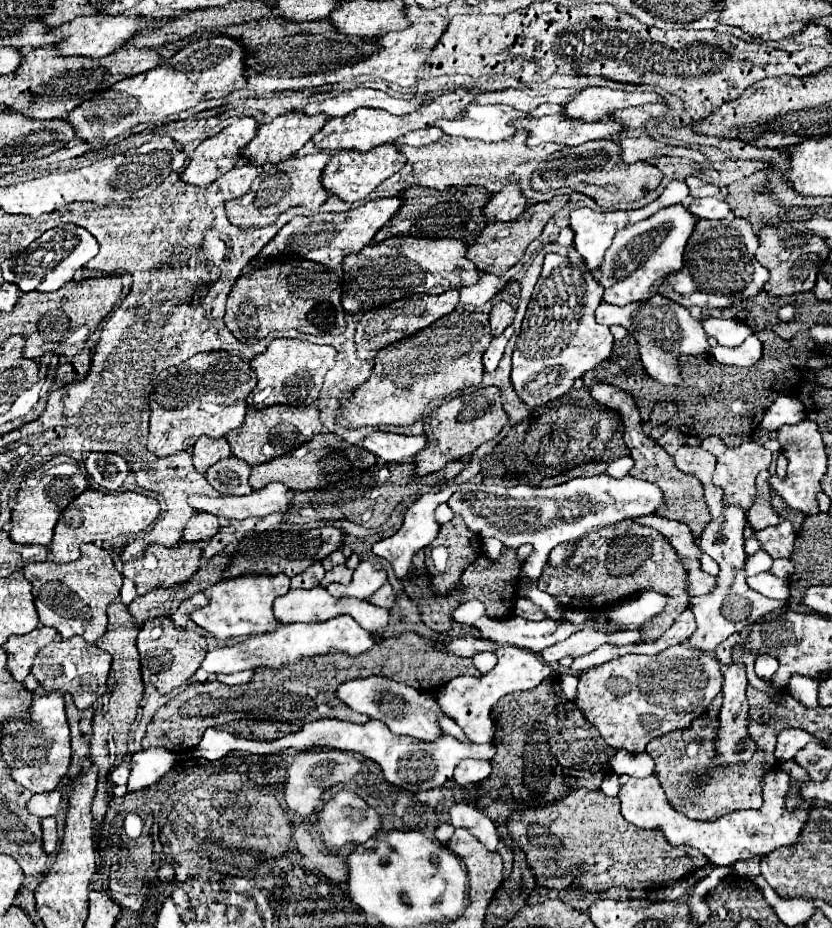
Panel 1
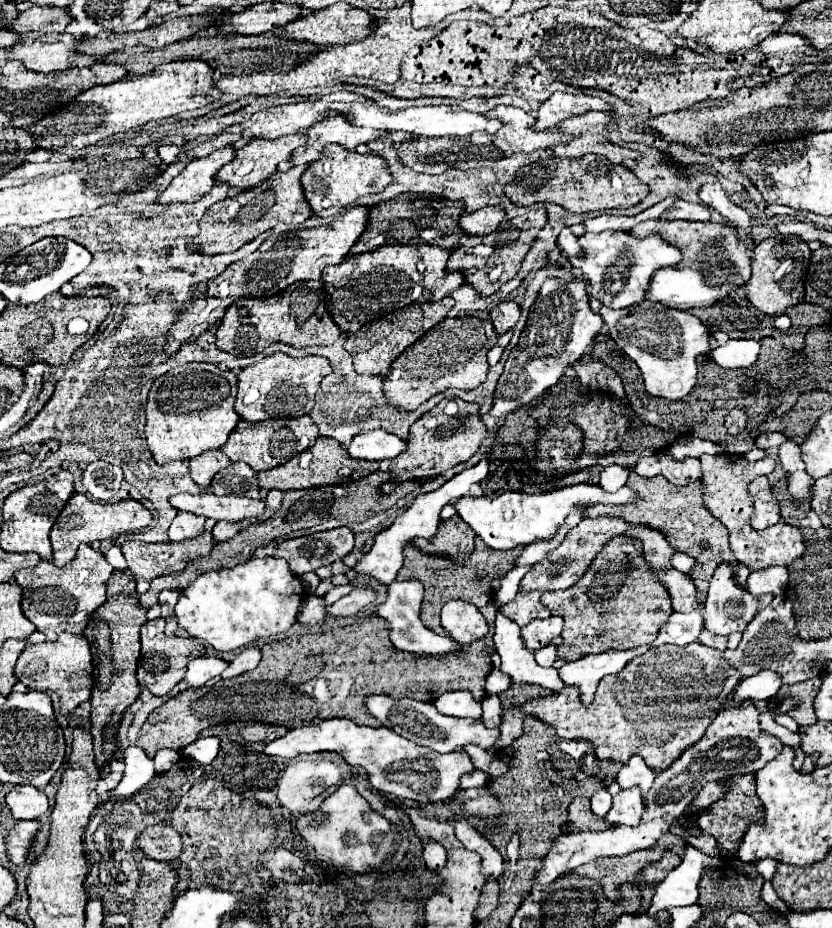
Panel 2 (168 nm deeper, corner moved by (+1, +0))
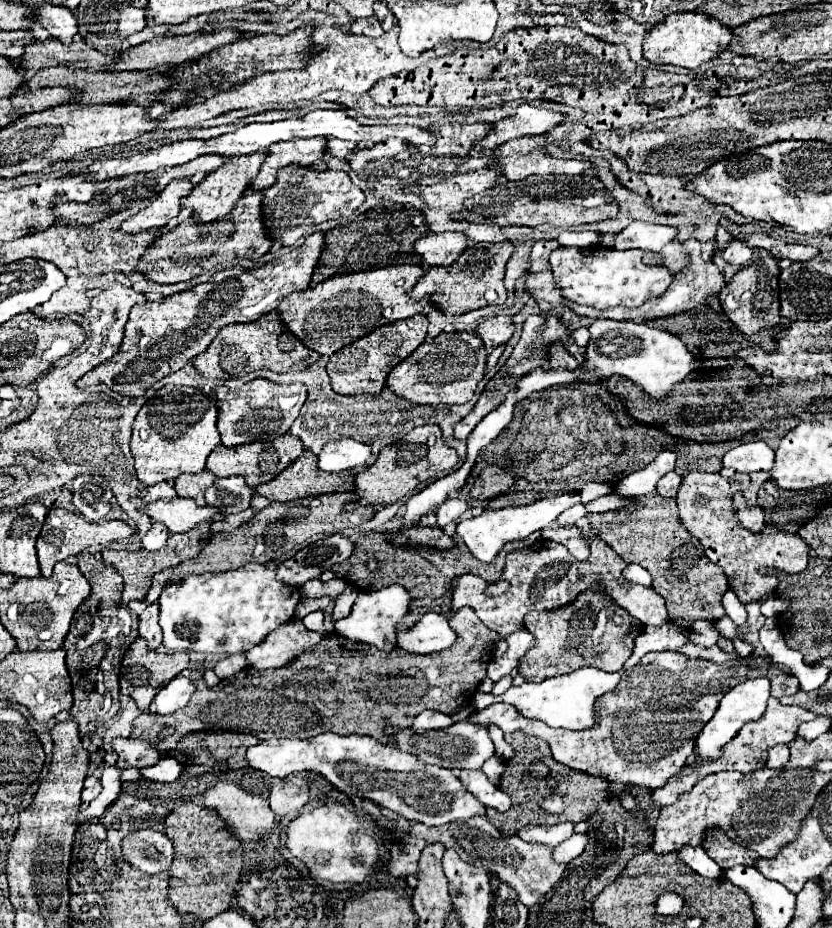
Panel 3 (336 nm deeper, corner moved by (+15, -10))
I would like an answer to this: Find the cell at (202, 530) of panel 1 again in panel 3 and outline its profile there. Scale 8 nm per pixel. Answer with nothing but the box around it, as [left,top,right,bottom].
[141,523,169,551]

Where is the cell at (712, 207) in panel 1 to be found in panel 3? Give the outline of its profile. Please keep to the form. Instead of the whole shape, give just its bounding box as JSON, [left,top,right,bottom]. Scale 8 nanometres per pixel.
[613,221,677,251]

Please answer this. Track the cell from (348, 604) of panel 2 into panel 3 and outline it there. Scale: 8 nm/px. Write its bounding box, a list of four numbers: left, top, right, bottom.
[245,619,321,669]

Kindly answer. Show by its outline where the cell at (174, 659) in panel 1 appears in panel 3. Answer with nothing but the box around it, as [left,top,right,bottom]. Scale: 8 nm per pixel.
[119,637,189,711]

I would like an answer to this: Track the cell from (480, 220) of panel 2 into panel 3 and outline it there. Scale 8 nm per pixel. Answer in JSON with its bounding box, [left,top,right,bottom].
[413,233,467,267]

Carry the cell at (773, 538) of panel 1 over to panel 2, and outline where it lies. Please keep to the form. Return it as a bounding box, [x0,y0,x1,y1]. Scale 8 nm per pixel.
[699,455,805,571]

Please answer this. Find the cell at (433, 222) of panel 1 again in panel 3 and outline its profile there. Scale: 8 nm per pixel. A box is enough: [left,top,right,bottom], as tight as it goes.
[311,203,427,285]

